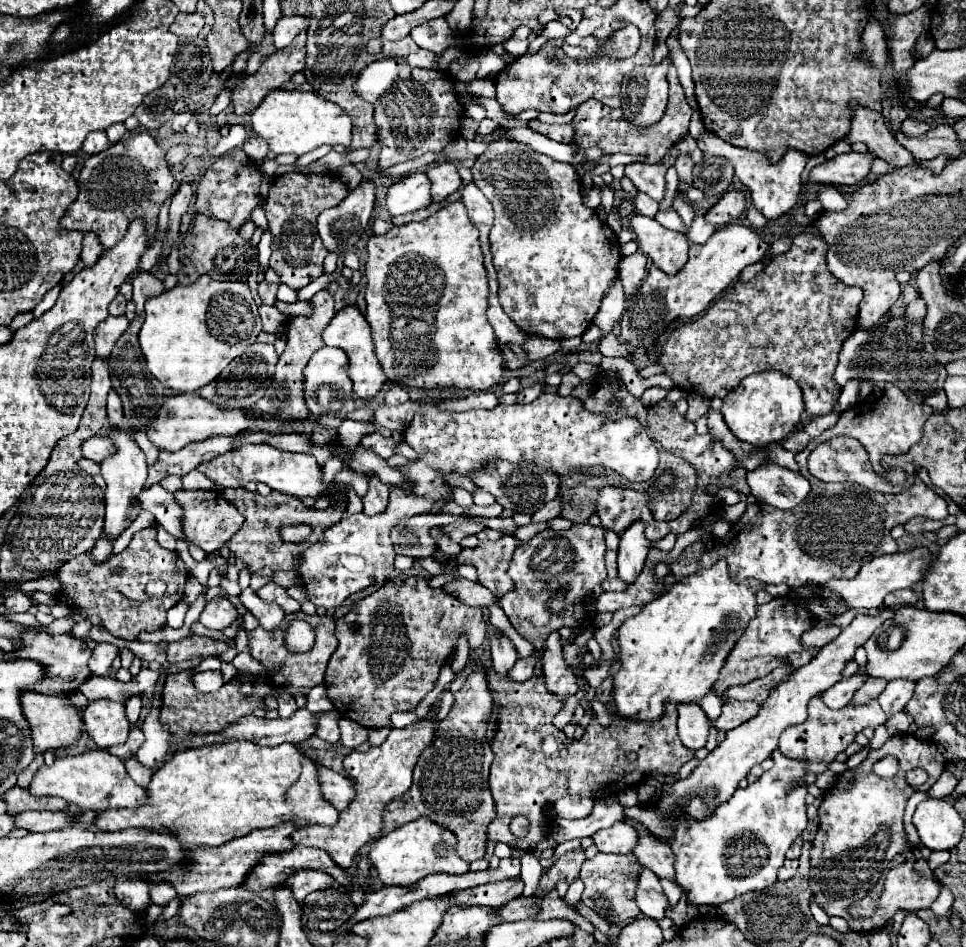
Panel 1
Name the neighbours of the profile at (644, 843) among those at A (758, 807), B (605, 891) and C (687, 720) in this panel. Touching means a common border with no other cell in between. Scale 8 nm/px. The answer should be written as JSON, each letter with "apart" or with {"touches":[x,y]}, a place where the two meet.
{"A":{"touches":[673,861]},"B":{"touches":[637,859]},"C":"apart"}

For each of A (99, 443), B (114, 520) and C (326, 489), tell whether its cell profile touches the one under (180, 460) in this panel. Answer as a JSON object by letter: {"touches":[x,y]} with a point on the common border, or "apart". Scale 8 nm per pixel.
{"A":"apart","B":{"touches":[147,476]},"C":{"touches":[214,457]}}

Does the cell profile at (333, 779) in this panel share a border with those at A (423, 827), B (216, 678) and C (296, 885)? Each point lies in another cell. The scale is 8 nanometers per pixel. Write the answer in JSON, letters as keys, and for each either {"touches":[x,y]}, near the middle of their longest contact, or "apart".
{"A":"apart","B":"apart","C":"apart"}

